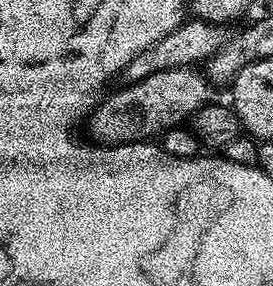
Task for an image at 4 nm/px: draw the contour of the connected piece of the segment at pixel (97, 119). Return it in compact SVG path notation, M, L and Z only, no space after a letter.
M197 66L167 68L165 72L151 72L143 80L122 85L122 90L114 94L106 93L91 115L92 137L107 144L143 142L156 139L172 126L188 123L215 98L210 79L199 71Z

